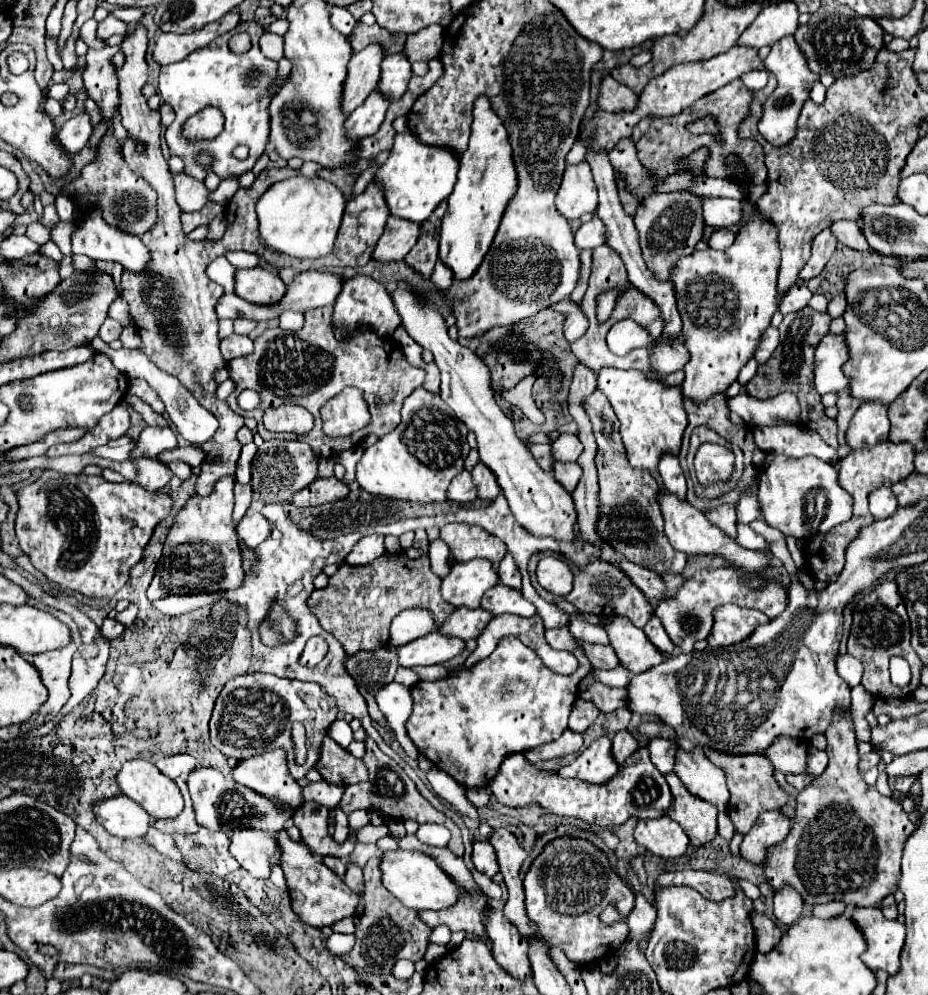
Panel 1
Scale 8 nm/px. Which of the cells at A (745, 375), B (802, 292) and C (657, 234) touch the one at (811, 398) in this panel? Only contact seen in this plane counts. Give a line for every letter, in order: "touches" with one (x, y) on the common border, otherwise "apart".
A: touches (753, 376)
B: touches (796, 310)
C: apart

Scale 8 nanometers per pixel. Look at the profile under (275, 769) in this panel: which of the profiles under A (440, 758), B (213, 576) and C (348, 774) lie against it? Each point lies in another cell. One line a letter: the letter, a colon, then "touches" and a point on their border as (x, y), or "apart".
A: apart
B: apart
C: apart

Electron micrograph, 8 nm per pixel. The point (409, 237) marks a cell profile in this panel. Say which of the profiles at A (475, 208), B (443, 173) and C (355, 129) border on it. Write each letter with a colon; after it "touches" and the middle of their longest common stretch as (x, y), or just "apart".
A: apart
B: touches (405, 219)
C: apart

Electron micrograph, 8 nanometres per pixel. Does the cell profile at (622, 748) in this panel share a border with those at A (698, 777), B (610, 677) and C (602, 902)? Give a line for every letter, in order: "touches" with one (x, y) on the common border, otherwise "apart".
A: apart
B: apart
C: apart

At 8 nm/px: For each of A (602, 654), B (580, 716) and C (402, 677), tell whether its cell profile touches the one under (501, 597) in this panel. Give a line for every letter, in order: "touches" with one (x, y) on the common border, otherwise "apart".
A: apart
B: apart
C: apart

